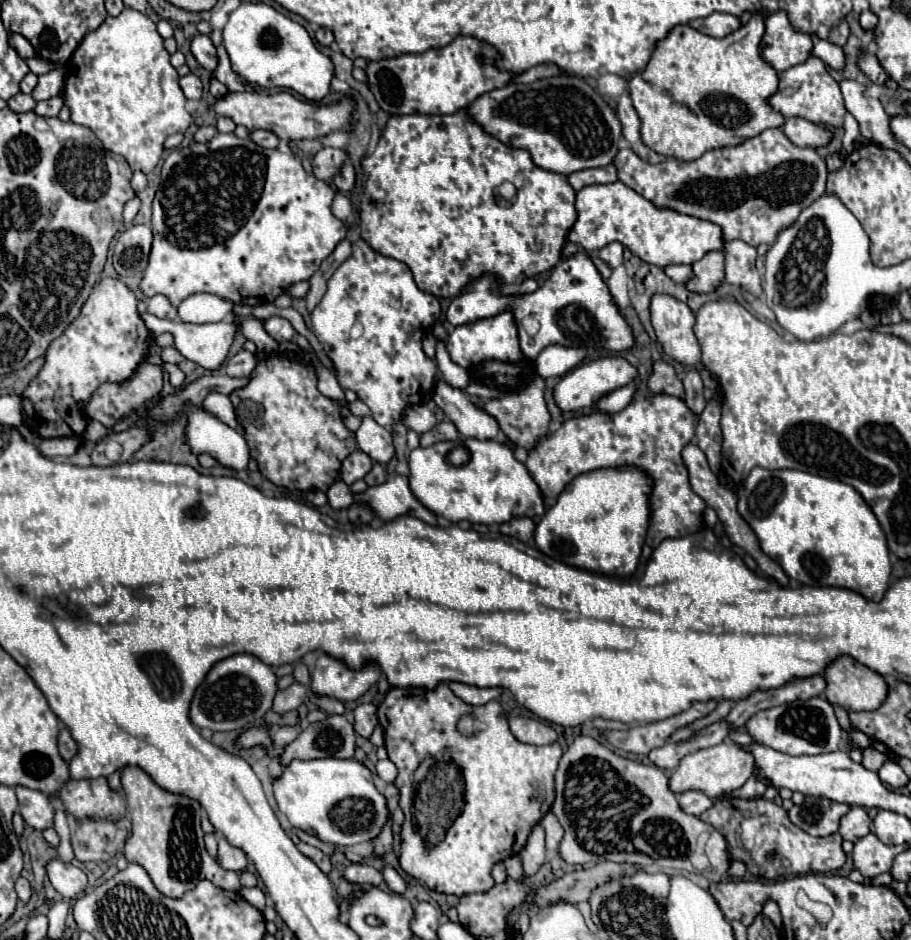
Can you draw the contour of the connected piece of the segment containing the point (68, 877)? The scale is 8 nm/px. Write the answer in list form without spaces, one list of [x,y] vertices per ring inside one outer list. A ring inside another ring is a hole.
[[[53,859],[47,865],[47,873],[49,873],[49,881],[51,885],[65,897],[65,899],[73,899],[77,895],[81,895],[87,887],[87,875],[71,865],[71,863],[63,863],[59,859]]]

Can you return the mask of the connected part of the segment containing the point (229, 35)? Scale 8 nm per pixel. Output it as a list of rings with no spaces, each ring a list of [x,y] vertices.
[[[241,3],[235,11],[229,13],[229,21],[223,27],[223,45],[231,59],[231,69],[243,77],[247,83],[255,83],[259,87],[289,87],[303,95],[309,101],[319,101],[331,91],[333,79],[333,63],[327,55],[323,55],[309,33],[293,19],[285,17],[283,13],[275,11],[271,5],[265,3]]]

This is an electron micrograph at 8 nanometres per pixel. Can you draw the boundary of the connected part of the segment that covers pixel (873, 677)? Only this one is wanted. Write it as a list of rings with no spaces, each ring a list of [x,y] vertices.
[[[839,657],[823,677],[827,681],[825,697],[831,705],[847,711],[875,711],[885,701],[885,677],[851,657]]]

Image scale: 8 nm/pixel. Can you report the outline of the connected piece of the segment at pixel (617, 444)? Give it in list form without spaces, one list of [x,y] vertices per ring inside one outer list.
[[[653,395],[643,401],[631,401],[631,405],[627,405],[623,411],[619,411],[615,415],[591,413],[591,415],[573,417],[573,419],[565,421],[561,429],[543,437],[539,441],[539,445],[529,453],[527,469],[529,469],[531,477],[535,479],[535,483],[539,485],[545,499],[557,497],[563,491],[563,487],[569,481],[573,481],[577,475],[583,475],[583,473],[589,473],[595,469],[627,467],[627,465],[641,469],[653,481],[651,495],[649,495],[651,517],[649,517],[649,531],[647,531],[645,543],[649,547],[657,547],[663,539],[687,537],[687,535],[697,533],[703,527],[701,521],[703,521],[705,501],[697,493],[691,491],[687,469],[681,459],[681,449],[693,439],[695,427],[697,427],[697,415],[685,405],[683,399],[673,399],[671,395]]]

